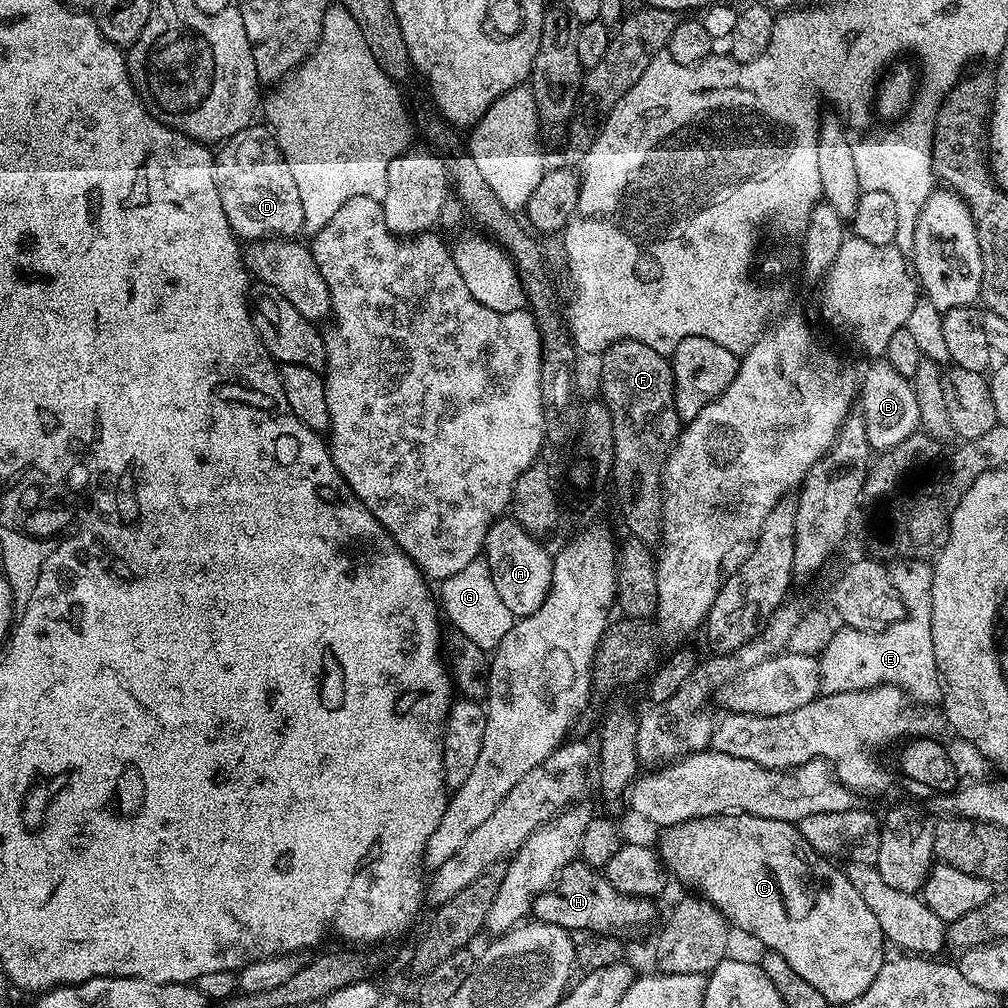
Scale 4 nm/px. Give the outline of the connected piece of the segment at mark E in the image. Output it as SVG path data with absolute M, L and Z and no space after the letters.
M903 558L891 565L892 581L900 592L904 603L904 616L881 632L863 632L857 628L840 626L833 631L830 646L820 653L820 687L825 693L857 692L867 688L876 688L880 684L892 684L908 693L909 697L920 706L936 706L943 701L940 689L938 666L934 662L934 638L930 630L930 594L932 593L932 568L923 560L906 560Z

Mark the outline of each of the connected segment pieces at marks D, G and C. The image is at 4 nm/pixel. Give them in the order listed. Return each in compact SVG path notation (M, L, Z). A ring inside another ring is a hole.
M256 122L247 128L238 130L238 134L223 141L215 153L216 181L218 182L218 194L222 198L222 210L226 210L226 218L230 222L232 231L241 241L296 238L301 235L299 232L305 231L302 197L298 195L294 173L290 171L286 158L280 153L280 147L276 145L275 135L263 123L261 124Z
M477 558L474 562L470 562L470 566L466 566L466 570L458 570L458 574L450 574L450 578L439 581L438 602L447 623L449 620L455 631L472 638L485 650L497 648L502 638L510 634L514 623L510 606L502 602L502 597L498 594L498 586L494 586L488 561L483 558Z
M734 814L733 816L694 818L681 824L675 824L672 828L665 828L659 834L661 836L658 851L665 869L675 879L677 876L682 883L689 884L692 887L689 889L695 890L703 899L709 900L724 915L725 920L733 929L741 928L746 935L753 936L758 943L765 944L763 947L767 951L782 954L782 958L786 958L786 962L790 962L791 968L799 976L806 978L806 982L810 982L810 986L814 986L814 990L818 990L818 994L822 994L822 998L826 998L829 1005L842 1006L846 1002L854 1002L854 998L858 998L858 994L866 994L866 986L870 986L870 982L874 982L874 978L878 978L878 970L886 959L886 953L884 953L886 941L882 934L882 926L878 926L878 918L874 918L870 906L866 906L866 902L862 902L862 894L858 894L858 890L854 890L854 882L850 882L847 871L840 869L839 872L836 869L839 867L833 861L826 856L818 855L810 846L810 842L806 842L806 838L802 838L796 824L787 824L785 820L775 820L774 818L758 818L750 814Z

